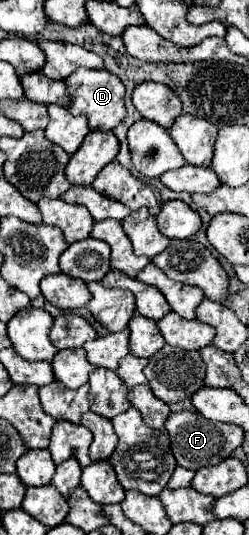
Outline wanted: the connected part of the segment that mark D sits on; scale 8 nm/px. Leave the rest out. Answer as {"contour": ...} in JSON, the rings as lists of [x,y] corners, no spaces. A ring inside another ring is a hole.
{"contour":[[[79,68],[71,76],[67,76],[65,82],[71,96],[71,114],[85,114],[89,118],[91,130],[113,130],[117,124],[121,124],[121,120],[125,118],[125,86],[115,74],[111,74],[109,70]]]}

